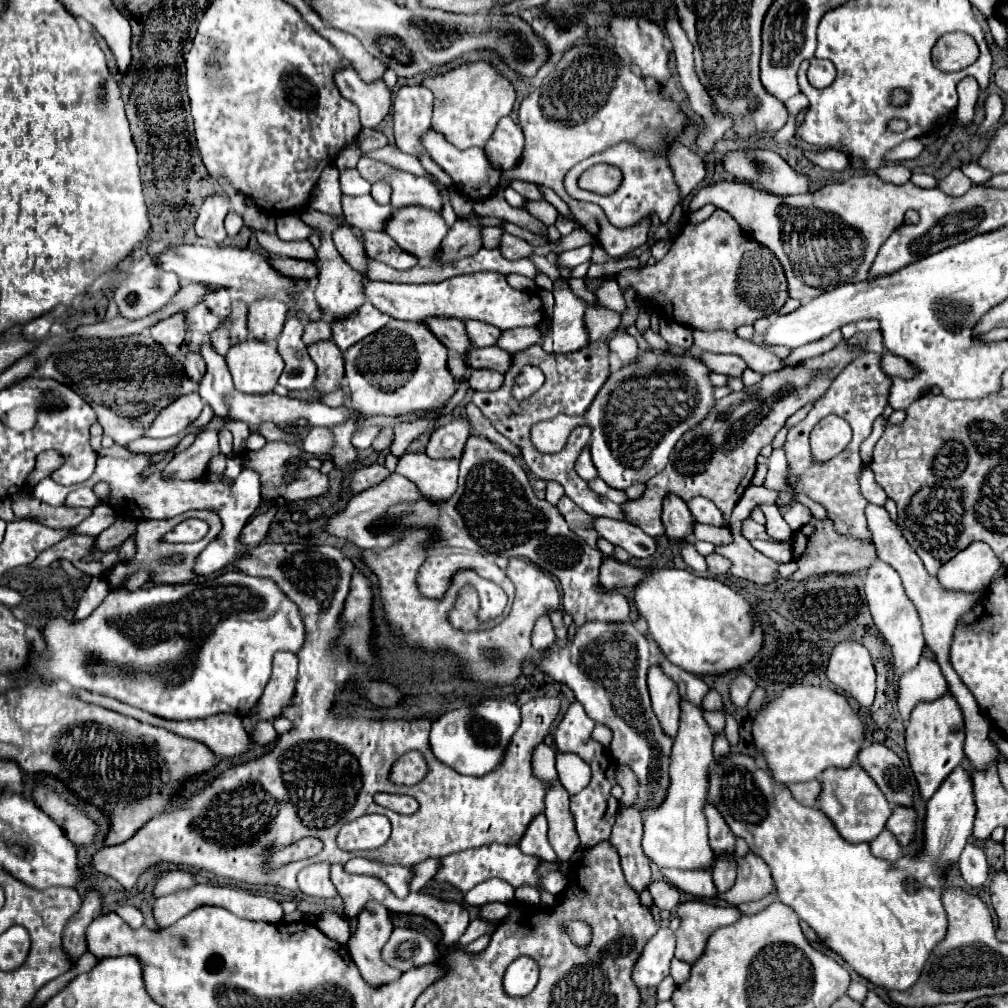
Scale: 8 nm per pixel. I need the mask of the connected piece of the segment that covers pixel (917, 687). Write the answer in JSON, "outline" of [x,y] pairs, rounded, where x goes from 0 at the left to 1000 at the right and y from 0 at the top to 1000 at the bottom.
{"outline":[[[913,653],[911,661],[901,665],[891,675],[891,687],[889,687],[889,698],[897,714],[903,712],[903,706],[913,696],[925,696],[931,694],[940,687],[940,679],[933,667],[933,661],[929,655]]]}

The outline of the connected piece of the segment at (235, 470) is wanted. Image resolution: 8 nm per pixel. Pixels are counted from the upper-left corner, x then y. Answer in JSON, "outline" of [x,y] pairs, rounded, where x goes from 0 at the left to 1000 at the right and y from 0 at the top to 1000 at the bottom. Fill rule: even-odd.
{"outline":[[[230,449],[225,452],[225,463],[221,469],[222,473],[233,476],[239,468],[239,453]]]}

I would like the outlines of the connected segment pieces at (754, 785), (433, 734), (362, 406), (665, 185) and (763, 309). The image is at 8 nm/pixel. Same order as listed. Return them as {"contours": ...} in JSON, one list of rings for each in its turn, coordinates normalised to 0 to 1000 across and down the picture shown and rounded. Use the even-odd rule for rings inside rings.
{"contours":[[[[726,748],[710,758],[704,766],[702,792],[716,806],[726,827],[738,831],[744,843],[754,851],[758,849],[766,863],[774,895],[784,899],[794,913],[800,913],[815,937],[835,948],[853,968],[879,984],[897,984],[909,976],[909,970],[913,970],[913,964],[921,954],[921,946],[925,946],[925,940],[938,929],[940,911],[935,899],[938,865],[950,855],[952,845],[964,827],[968,800],[964,774],[956,762],[950,760],[921,794],[915,843],[886,856],[865,849],[861,837],[843,837],[835,833],[813,804],[792,798],[784,784],[778,782],[778,778],[768,776],[760,764],[750,762],[744,750]]],[[[484,692],[476,694],[470,700],[456,700],[435,714],[429,716],[427,724],[427,740],[433,752],[446,762],[454,764],[456,768],[480,770],[482,766],[490,764],[508,732],[508,728],[516,720],[516,700],[506,694]]],[[[387,317],[373,331],[363,333],[341,349],[343,377],[347,385],[347,403],[363,413],[393,413],[421,405],[423,413],[391,425],[389,452],[397,454],[405,440],[417,431],[429,428],[435,416],[434,407],[452,389],[450,377],[442,363],[442,343],[417,319]]],[[[611,143],[595,153],[589,153],[577,161],[573,161],[563,173],[562,173],[562,179],[560,179],[560,185],[562,185],[562,190],[571,196],[571,198],[579,198],[579,200],[589,200],[593,204],[597,204],[597,208],[601,210],[603,218],[613,224],[613,226],[621,226],[621,224],[627,224],[631,220],[635,220],[641,212],[653,212],[655,214],[655,220],[661,222],[671,206],[671,202],[675,202],[675,190],[671,187],[671,181],[669,181],[669,175],[667,175],[667,169],[663,165],[663,161],[653,155],[653,153],[647,153],[647,151],[637,151],[633,147],[629,147],[627,143]],[[589,163],[607,163],[607,165],[613,165],[617,175],[619,175],[619,181],[615,183],[615,187],[611,190],[607,190],[607,194],[593,194],[591,190],[583,190],[579,187],[575,187],[571,183],[571,179],[583,169],[587,167]]],[[[710,208],[702,218],[694,222],[681,220],[675,232],[669,234],[663,252],[655,260],[641,266],[617,268],[615,272],[611,272],[611,280],[617,290],[627,286],[639,298],[641,304],[655,305],[654,307],[658,308],[655,309],[658,311],[656,313],[668,316],[665,318],[687,323],[696,329],[708,329],[708,327],[730,329],[730,325],[738,321],[748,321],[752,315],[770,312],[784,296],[776,262],[756,242],[750,242],[750,238],[746,238],[728,220],[728,216],[716,208]]]]}

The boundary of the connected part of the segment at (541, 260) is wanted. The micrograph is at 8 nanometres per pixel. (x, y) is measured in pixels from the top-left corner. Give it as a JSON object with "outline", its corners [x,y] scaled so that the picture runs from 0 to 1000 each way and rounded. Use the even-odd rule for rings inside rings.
{"outline":[[[527,252],[524,256],[531,262],[535,269],[542,272],[547,278],[557,275],[553,264],[547,262],[542,255]]]}

